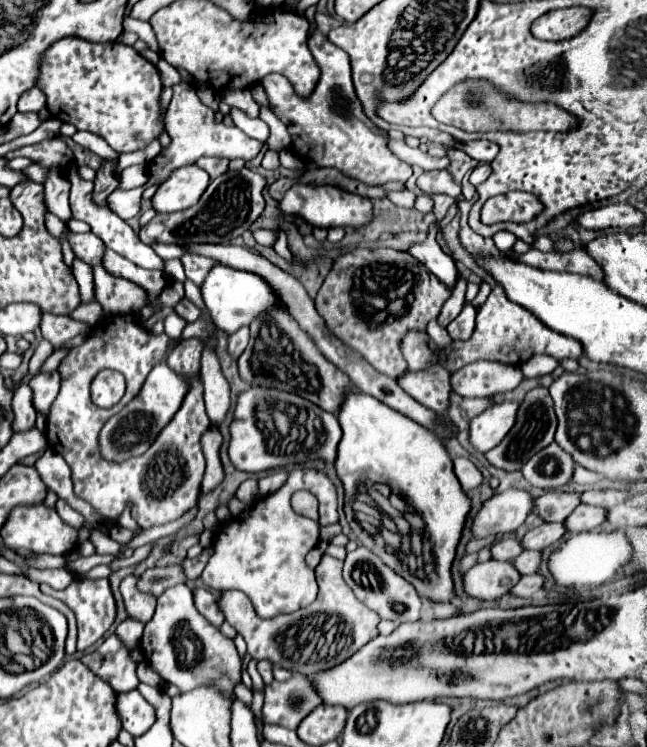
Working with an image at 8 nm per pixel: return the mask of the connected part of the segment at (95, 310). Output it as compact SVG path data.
M92 300L92 302L88 302L88 304L80 304L80 306L70 314L70 318L72 318L72 320L86 322L88 326L96 326L96 324L98 324L98 320L100 320L102 316L104 316L102 306L98 306L98 302L96 302L96 300Z

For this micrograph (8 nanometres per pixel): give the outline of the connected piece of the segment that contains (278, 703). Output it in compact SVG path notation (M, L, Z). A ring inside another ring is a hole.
M294 674L286 682L272 682L264 690L264 724L280 724L296 730L298 724L322 704L314 682L302 674Z

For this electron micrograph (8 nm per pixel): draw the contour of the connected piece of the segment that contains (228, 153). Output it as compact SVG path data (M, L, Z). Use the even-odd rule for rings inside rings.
M180 82L172 90L174 90L174 96L172 96L172 102L170 102L170 106L166 110L166 116L164 116L166 132L170 134L172 144L168 148L164 148L150 162L150 182L146 184L146 188L152 186L152 184L158 184L158 182L164 182L170 176L172 170L194 164L202 156L218 156L218 158L228 158L228 160L234 160L234 158L252 160L260 152L262 142L246 136L236 126L226 126L224 122L216 122L214 120L214 110L200 102L192 84Z

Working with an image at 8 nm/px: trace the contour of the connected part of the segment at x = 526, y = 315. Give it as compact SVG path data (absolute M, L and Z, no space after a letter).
M494 286L492 294L488 296L486 304L478 310L476 316L476 328L470 340L456 340L448 348L442 350L438 364L446 368L450 374L460 370L466 364L472 364L476 360L492 360L492 362L502 362L510 366L520 366L534 354L550 354L556 360L562 358L580 358L582 356L582 346L578 340L562 336L558 332L548 330L532 312L526 308L510 302L506 298L506 292L502 286Z

